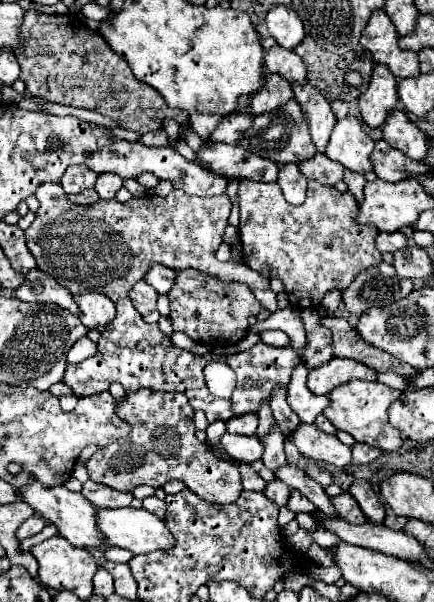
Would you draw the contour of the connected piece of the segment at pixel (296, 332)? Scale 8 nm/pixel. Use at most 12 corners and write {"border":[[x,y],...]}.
{"border":[[277,309],[269,319],[255,323],[251,331],[281,329],[293,347],[305,345],[299,311]]}

